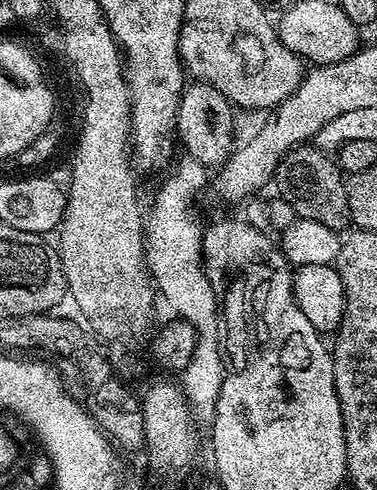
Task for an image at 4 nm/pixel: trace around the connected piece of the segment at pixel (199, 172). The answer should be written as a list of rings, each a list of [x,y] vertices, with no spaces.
[[[185,153],[180,163],[175,163],[176,171],[169,176],[164,187],[156,194],[152,202],[152,212],[146,216],[146,263],[148,271],[154,279],[155,289],[173,306],[179,317],[189,321],[197,332],[197,342],[190,362],[182,371],[182,385],[184,394],[188,398],[188,404],[201,419],[211,419],[216,410],[218,392],[222,388],[224,371],[226,369],[225,359],[222,357],[222,342],[216,337],[221,337],[222,330],[218,325],[218,299],[212,290],[210,280],[204,271],[204,260],[202,257],[202,226],[196,223],[196,194],[200,194],[210,186],[210,170],[203,162],[194,156]]]

